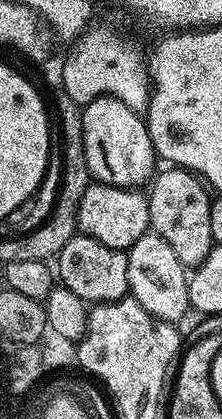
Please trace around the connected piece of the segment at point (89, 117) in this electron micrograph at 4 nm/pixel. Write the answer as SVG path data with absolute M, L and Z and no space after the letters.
M98 97L82 106L81 112L85 159L89 159L92 178L96 182L116 185L122 189L146 186L157 172L157 158L149 139L147 122L140 110L125 107L125 103L116 97Z

